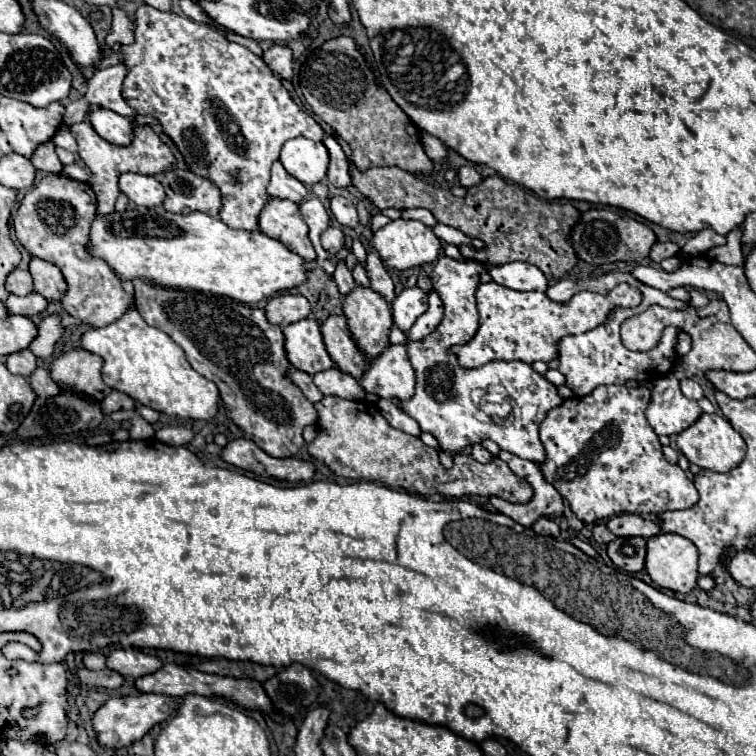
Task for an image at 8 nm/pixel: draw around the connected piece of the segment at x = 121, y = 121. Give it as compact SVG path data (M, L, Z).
M92 107L88 111L88 121L94 131L114 145L126 145L132 139L132 123L130 119L102 107Z

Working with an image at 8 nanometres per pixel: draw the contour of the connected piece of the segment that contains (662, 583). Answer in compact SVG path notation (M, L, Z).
M676 533L654 535L648 539L646 571L658 587L686 595L698 581L698 549Z

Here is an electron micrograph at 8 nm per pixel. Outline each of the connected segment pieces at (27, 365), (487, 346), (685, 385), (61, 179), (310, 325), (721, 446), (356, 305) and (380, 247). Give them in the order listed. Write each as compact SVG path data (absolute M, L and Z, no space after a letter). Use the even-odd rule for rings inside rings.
M22 349L18 353L12 353L6 361L6 367L10 373L14 375L22 375L22 377L30 377L34 373L34 369L38 367L38 359L30 349Z
M492 281L482 283L478 287L476 299L480 311L480 327L476 335L468 343L450 348L450 352L458 359L458 365L462 365L464 369L482 367L488 361L516 359L528 365L536 361L550 363L558 357L558 343L562 337L572 333L584 333L598 327L598 323L606 319L606 311L610 311L610 307L638 307L642 301L642 293L638 291L638 287L622 283L616 289L612 289L610 295L582 291L576 293L568 303L554 303L540 291L522 293Z
M682 379L682 381L680 381L680 389L682 389L682 393L684 393L688 399L702 399L702 397L704 397L700 383L696 383L694 379Z
M46 175L20 201L20 207L14 215L14 231L16 231L16 239L30 251L30 255L50 261L62 271L68 283L68 289L60 299L64 311L70 313L72 317L82 319L90 327L106 327L118 321L132 307L132 295L128 295L122 289L120 279L114 275L114 271L110 271L110 267L106 267L106 263L102 263L102 259L94 259L86 255L86 235L90 233L90 223L94 215L96 215L96 195L88 183L80 183L64 175Z
M302 319L296 323L290 323L284 327L286 335L286 353L288 361L306 373L318 373L334 367L334 361L330 359L322 333L320 333L320 323L316 319Z
M702 413L696 423L692 423L688 429L684 429L678 435L676 445L690 463L694 463L702 469L708 469L708 471L718 471L718 473L726 473L726 471L738 467L746 455L744 439L738 435L738 431L734 431L734 427L724 417L720 417L716 413L714 415Z
M356 285L342 301L348 329L368 359L380 355L388 345L388 333L394 325L392 309L386 299L370 287Z
M396 219L386 227L374 231L372 247L390 269L412 269L436 261L440 241L420 221Z

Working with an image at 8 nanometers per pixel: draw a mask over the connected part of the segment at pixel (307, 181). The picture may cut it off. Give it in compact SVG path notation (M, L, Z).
M306 137L290 139L282 145L280 163L304 185L314 185L326 179L328 149L322 145L322 141L312 141Z

